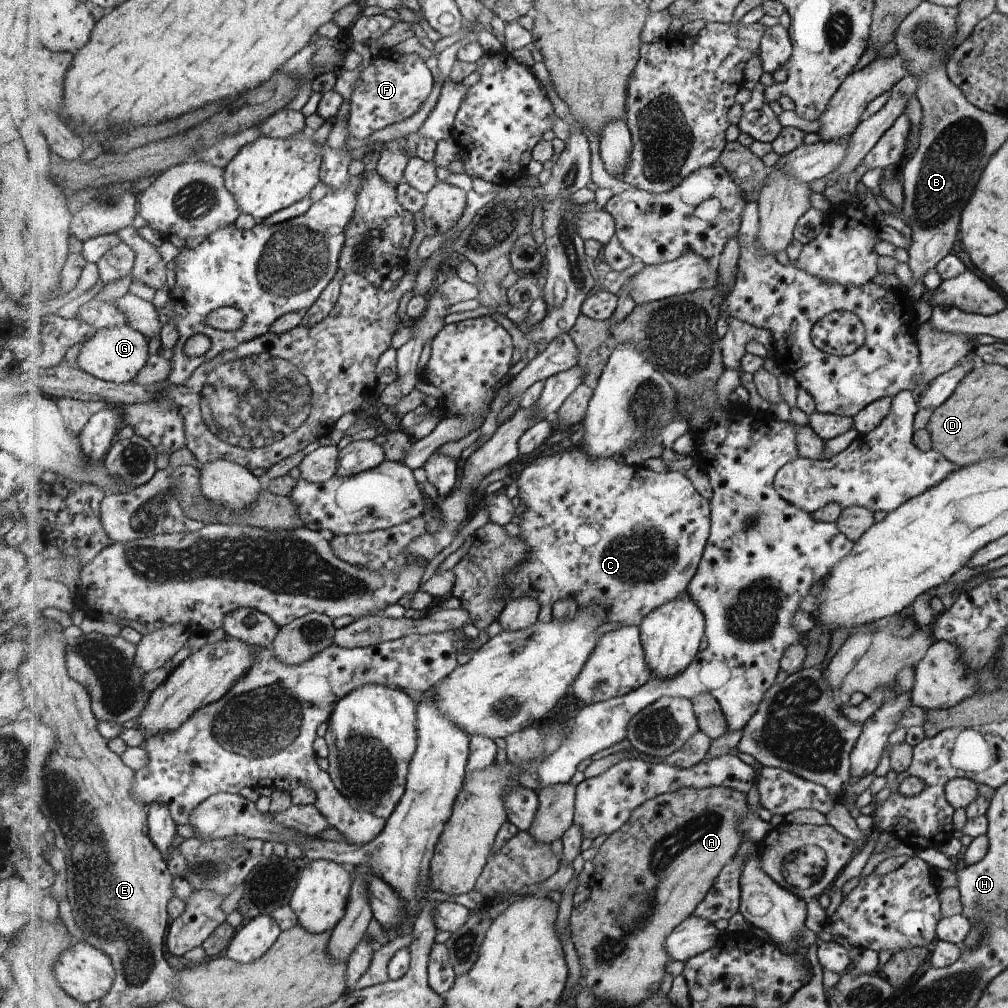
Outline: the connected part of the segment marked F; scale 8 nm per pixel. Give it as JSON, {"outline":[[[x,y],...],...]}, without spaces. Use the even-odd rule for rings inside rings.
{"outline":[[[390,51],[375,56],[359,73],[354,86],[356,87],[351,95],[348,131],[354,138],[365,139],[377,130],[411,118],[415,112],[419,112],[423,102],[432,94],[433,72],[429,72],[423,59],[415,52],[399,55]]]}

